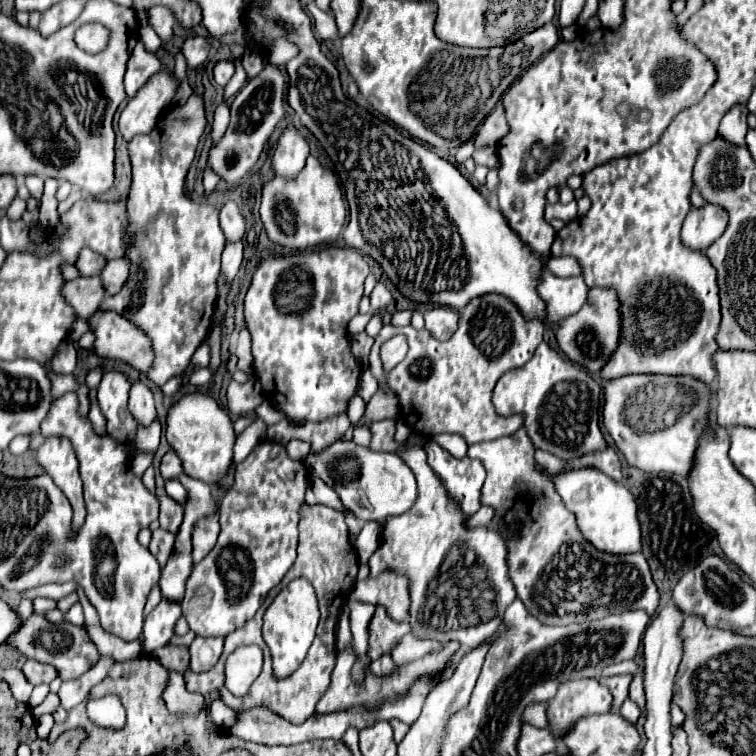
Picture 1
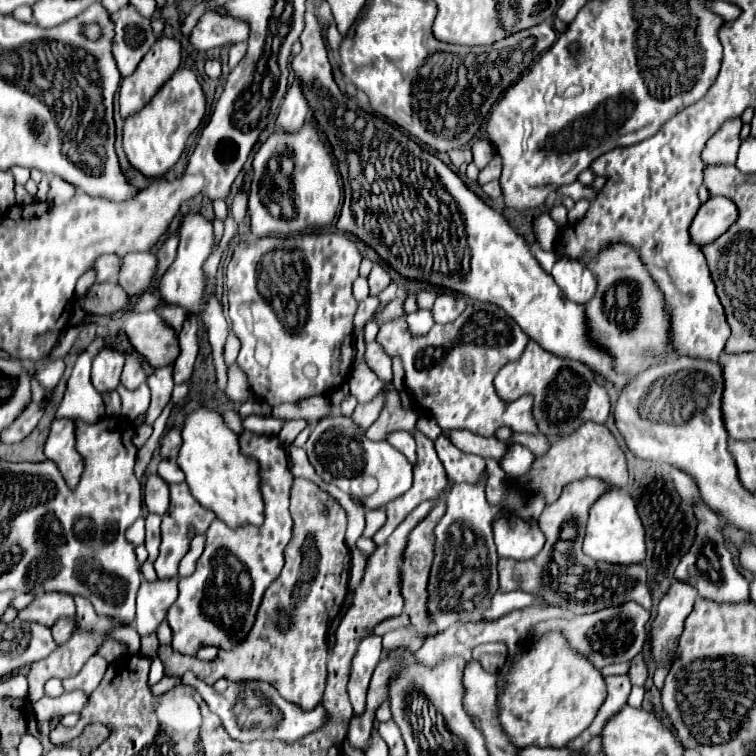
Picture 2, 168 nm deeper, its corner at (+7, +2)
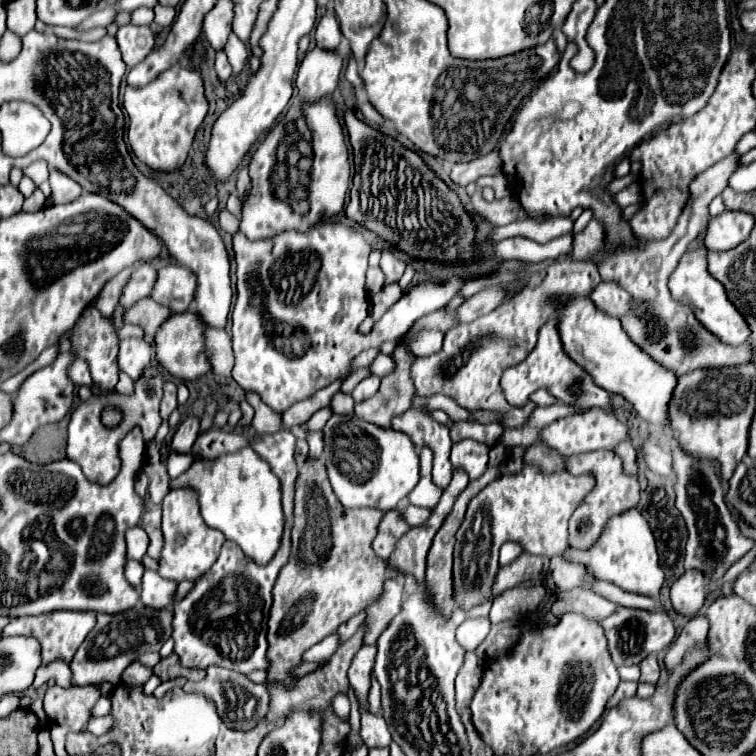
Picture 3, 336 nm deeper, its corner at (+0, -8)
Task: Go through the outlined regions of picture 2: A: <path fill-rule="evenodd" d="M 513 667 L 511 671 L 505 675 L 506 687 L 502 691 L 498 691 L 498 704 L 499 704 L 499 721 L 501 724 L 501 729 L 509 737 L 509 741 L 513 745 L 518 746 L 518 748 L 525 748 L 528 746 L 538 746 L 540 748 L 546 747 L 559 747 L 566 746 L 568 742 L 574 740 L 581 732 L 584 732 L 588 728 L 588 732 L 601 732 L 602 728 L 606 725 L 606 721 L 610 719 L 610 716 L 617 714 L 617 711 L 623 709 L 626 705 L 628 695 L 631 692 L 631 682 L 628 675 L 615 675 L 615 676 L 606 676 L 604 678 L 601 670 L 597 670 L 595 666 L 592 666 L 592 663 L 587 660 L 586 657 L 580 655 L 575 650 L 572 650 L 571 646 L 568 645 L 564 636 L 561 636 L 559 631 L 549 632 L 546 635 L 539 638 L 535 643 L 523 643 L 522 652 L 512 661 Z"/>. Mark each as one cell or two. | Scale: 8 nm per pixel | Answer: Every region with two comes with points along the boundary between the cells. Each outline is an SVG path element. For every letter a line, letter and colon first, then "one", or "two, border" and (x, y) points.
A: two, border (605, 678), (606, 696), (597, 709), (589, 727)

